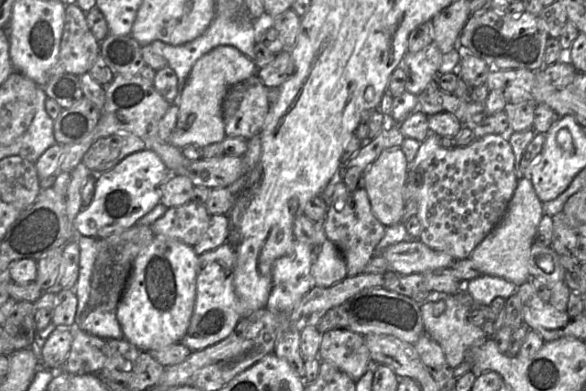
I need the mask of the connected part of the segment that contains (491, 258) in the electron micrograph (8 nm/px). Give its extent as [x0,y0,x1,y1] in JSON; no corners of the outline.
[469,177,543,286]

